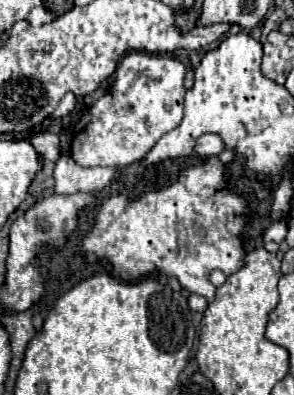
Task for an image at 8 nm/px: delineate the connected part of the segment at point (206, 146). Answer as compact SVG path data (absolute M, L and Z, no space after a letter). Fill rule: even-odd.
M202 134L194 144L194 152L198 156L216 156L222 150L224 150L224 142L216 134Z

